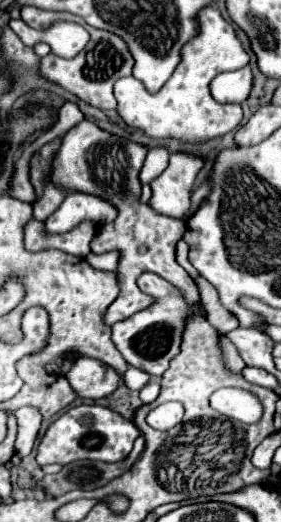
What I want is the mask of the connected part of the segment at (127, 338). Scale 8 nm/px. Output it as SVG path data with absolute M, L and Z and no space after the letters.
M155 273L139 275L137 285L143 293L155 297L155 305L147 307L145 311L135 313L133 317L129 317L121 323L115 323L113 325L113 343L129 365L133 365L153 377L161 377L167 371L169 361L179 351L181 335L183 335L183 327L185 327L185 315L191 313L191 307L181 299L181 295L177 291L171 291L173 287L169 287L169 283L165 283L165 279L161 279Z

